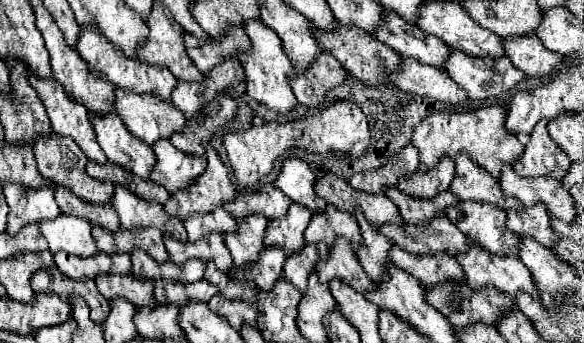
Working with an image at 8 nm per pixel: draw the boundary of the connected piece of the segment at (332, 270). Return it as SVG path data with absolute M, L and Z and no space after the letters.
M338 238L334 250L330 250L330 258L318 264L316 274L322 282L330 282L332 278L338 278L362 294L376 290L376 284L362 270L362 264L358 262L356 254L350 254L350 246L346 246L344 238Z

